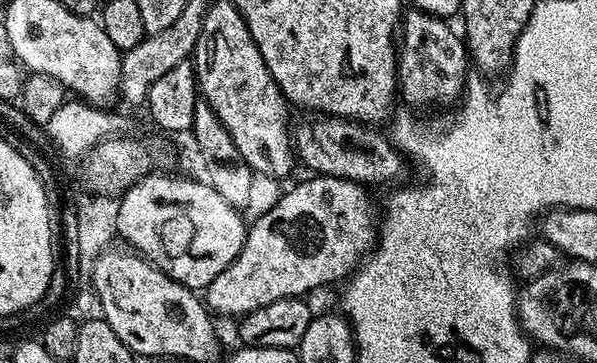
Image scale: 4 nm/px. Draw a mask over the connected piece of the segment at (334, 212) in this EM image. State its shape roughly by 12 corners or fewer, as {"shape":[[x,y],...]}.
{"shape":[[311,175],[205,290],[242,319],[342,282],[377,244],[356,181]]}

